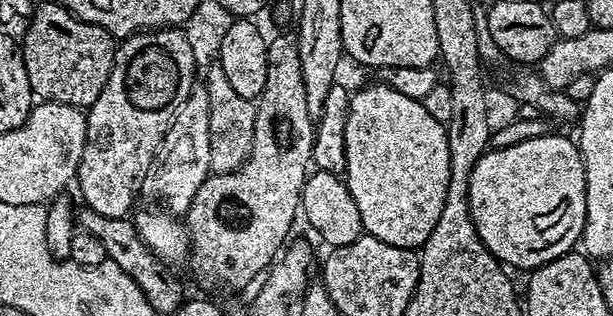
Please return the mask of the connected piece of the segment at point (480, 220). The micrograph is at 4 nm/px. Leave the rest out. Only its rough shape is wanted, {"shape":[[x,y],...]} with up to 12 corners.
{"shape":[[549,133],[470,173],[478,237],[509,268],[573,250],[579,146]]}

